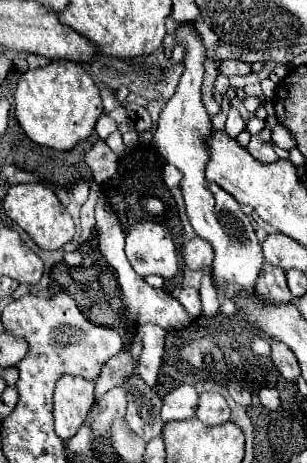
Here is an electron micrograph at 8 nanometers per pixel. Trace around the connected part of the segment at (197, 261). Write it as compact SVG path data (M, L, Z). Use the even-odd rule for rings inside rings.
M195 237L183 245L181 257L183 257L183 263L187 269L197 271L197 269L203 269L213 263L213 249L211 249L211 245L207 245L207 241Z

